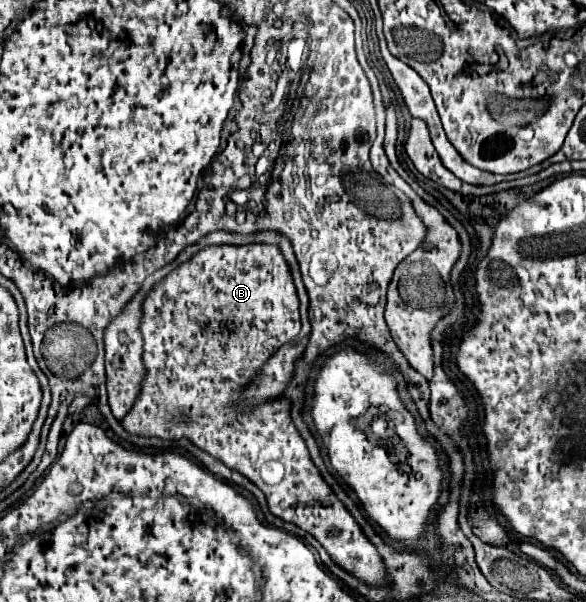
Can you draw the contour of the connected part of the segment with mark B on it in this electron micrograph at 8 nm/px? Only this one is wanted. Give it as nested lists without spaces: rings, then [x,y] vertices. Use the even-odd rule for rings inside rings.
[[[265,244],[203,248],[189,262],[175,268],[165,280],[161,280],[143,304],[141,332],[145,338],[143,358],[147,378],[133,412],[129,412],[121,424],[131,434],[159,436],[169,440],[187,436],[201,450],[217,456],[229,468],[239,470],[253,484],[257,484],[267,496],[269,510],[315,536],[341,568],[357,578],[363,578],[367,584],[385,584],[387,574],[381,556],[377,554],[375,546],[367,542],[365,534],[361,534],[359,524],[335,498],[333,490],[325,484],[319,470],[311,462],[307,446],[291,422],[289,402],[283,398],[273,398],[259,408],[249,410],[249,414],[237,414],[233,410],[237,390],[241,390],[241,386],[245,386],[245,382],[257,374],[261,362],[265,362],[273,350],[293,340],[297,330],[301,330],[297,292],[289,268],[285,266],[285,260],[277,248]]]

